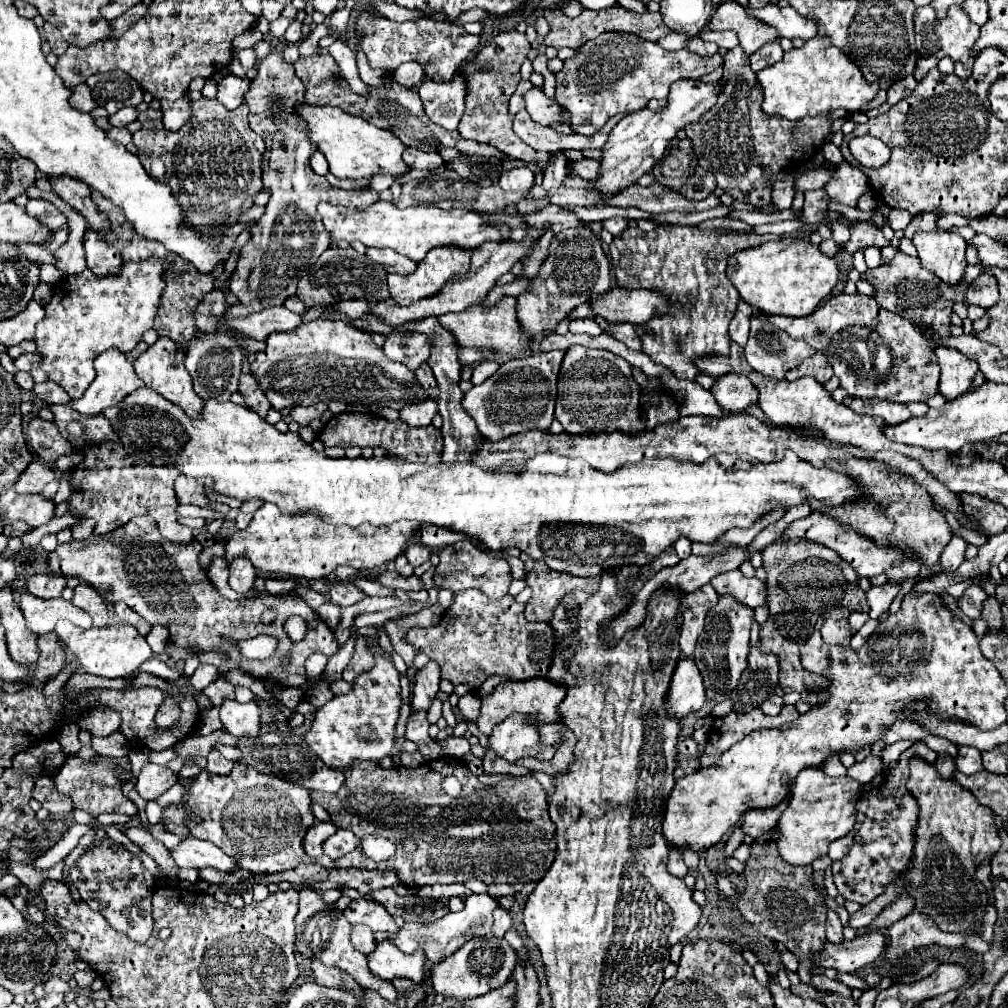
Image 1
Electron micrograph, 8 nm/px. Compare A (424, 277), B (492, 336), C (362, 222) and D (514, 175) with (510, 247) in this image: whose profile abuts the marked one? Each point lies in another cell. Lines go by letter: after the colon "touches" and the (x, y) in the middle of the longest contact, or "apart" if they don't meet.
A: touches (441, 288)
B: touches (460, 311)
C: touches (489, 241)
D: apart

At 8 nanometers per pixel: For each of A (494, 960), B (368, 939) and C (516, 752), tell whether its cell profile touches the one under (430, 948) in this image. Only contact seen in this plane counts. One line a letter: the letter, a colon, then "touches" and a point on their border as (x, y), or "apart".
A: touches (455, 951)
B: apart
C: apart

